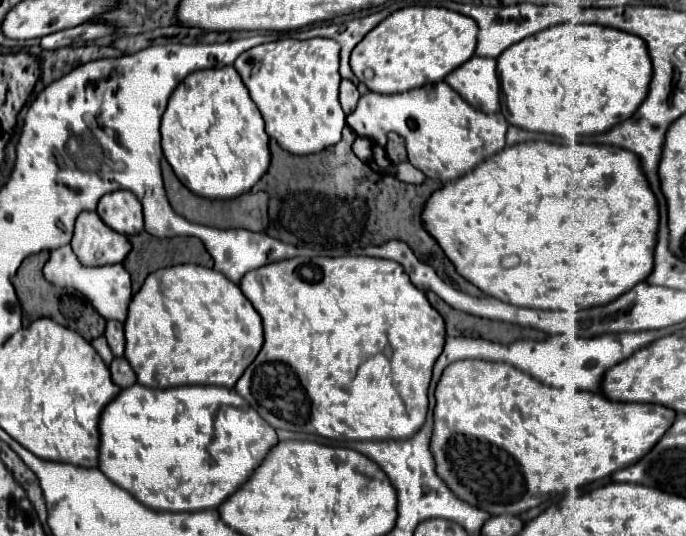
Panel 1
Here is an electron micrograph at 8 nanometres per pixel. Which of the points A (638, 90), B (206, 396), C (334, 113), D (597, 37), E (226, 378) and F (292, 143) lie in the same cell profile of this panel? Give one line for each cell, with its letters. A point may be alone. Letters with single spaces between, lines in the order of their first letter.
A D
B
C F
E

